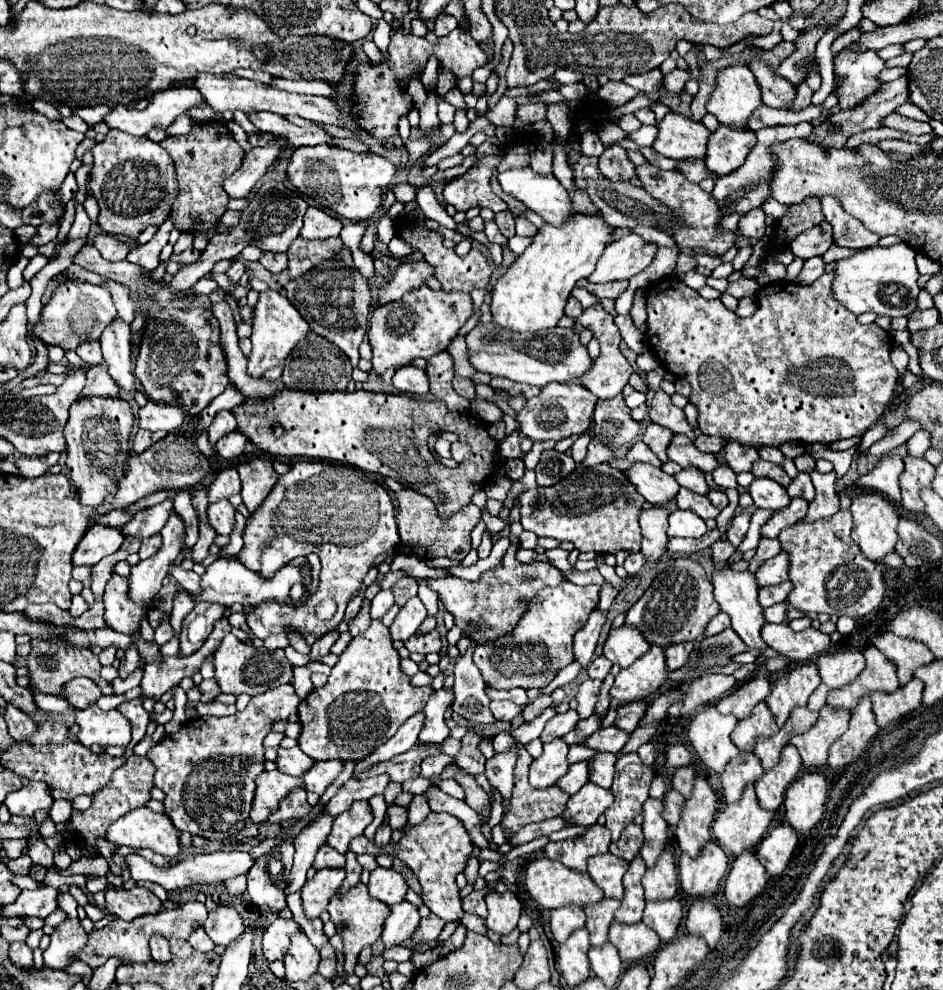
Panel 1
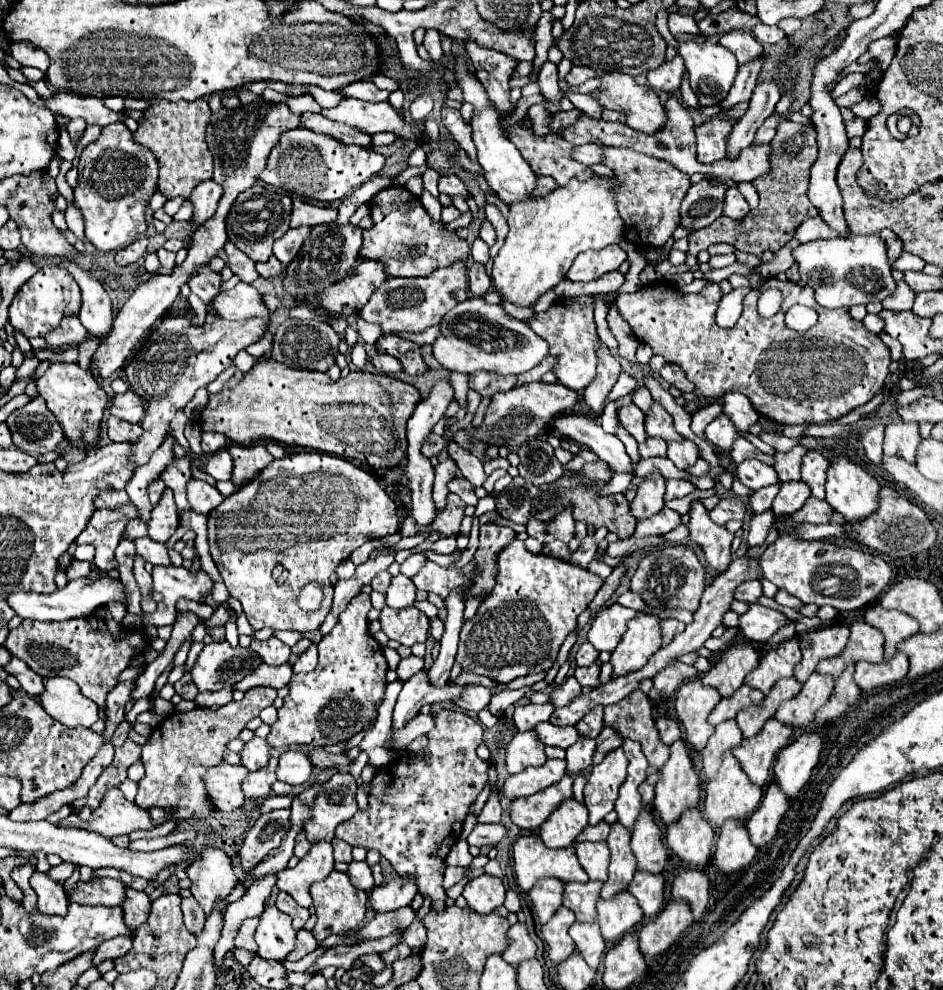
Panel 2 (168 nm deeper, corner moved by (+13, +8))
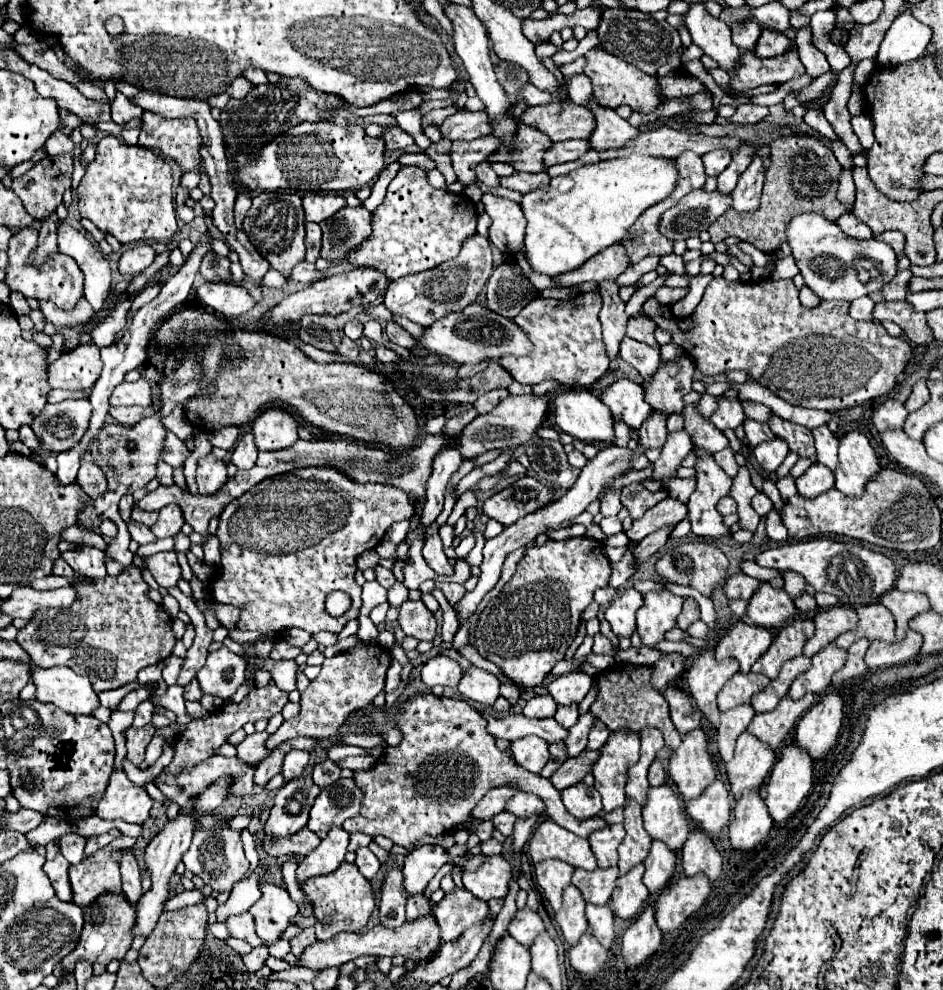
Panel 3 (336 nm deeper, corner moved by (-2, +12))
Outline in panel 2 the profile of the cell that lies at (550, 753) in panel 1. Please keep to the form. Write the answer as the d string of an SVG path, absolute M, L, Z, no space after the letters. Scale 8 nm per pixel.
M518 732L506 746L506 770L510 774L518 774L530 766L542 766L544 762L544 744L540 744L532 732Z

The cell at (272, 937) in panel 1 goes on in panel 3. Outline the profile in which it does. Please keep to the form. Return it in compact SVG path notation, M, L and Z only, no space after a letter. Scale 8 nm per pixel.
M249 912L241 914L241 916L231 916L227 920L227 930L233 938L241 938L241 940L249 942L251 946L261 946L263 944L263 940L259 940L259 936L255 934L255 920Z

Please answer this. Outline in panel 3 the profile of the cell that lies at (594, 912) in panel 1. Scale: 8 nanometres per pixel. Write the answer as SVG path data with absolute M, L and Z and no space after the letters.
M577 868L573 874L573 884L579 888L585 902L595 906L605 906L611 898L611 892L615 888L615 880L619 876L619 870L613 868L597 868L595 872L587 872Z

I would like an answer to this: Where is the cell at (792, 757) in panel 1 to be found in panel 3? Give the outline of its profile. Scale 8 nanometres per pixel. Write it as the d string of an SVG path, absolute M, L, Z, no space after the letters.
M807 694L801 700L783 698L773 712L755 714L751 720L747 732L751 732L755 738L763 740L769 748L777 750L789 736L789 732L797 726L801 716L815 704L815 696Z

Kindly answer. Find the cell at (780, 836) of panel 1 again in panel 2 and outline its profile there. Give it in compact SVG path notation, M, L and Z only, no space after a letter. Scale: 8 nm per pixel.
M770 782L766 786L760 806L756 808L756 812L750 814L750 818L746 822L746 828L750 830L750 838L752 838L754 846L764 846L776 836L778 826L784 818L784 812L788 810L788 806L790 806L788 796L780 790L780 786L776 782Z

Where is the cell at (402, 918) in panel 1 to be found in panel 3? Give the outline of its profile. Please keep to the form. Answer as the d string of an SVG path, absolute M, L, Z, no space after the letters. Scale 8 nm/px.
M419 846L417 850L413 850L405 858L405 866L403 866L405 892L409 896L423 894L431 878L447 862L455 862L455 858L449 858L443 846Z

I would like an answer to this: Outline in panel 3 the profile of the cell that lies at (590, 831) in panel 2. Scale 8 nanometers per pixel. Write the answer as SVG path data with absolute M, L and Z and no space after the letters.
M415 694L401 708L397 708L397 722L399 730L403 732L403 742L397 748L387 748L369 772L355 772L355 782L365 790L365 800L361 812L343 824L343 830L347 830L349 834L361 832L371 838L381 834L391 838L393 844L413 852L415 842L423 836L443 836L455 830L459 824L471 820L471 812L479 804L479 800L491 788L505 784L517 784L521 790L537 794L545 802L549 818L577 836L589 838L591 832L607 826L607 822L599 816L589 820L577 820L569 812L565 812L565 806L561 804L561 792L551 784L551 780L519 768L505 752L501 752L495 746L495 738L487 732L487 720L465 700L437 698L433 694Z

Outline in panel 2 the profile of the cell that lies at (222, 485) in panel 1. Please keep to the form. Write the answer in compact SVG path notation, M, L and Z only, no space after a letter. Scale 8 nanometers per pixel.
M226 448L218 450L216 454L212 454L212 458L208 460L206 464L206 474L210 474L214 480L230 480L232 476L232 468L234 468L234 462L232 462L232 456Z

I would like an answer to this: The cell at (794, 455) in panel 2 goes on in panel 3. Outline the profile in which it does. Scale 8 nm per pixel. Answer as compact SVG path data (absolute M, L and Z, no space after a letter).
M773 416L773 418L771 418L769 428L775 432L777 438L787 440L789 452L799 454L799 458L809 458L813 464L817 462L811 430L807 430L807 428L803 428L803 426L799 426L799 424L793 424L793 422L781 420L779 416Z

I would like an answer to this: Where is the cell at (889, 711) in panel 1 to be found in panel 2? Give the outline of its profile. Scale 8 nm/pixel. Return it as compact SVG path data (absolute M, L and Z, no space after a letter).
M896 652L892 660L870 664L870 662L858 662L854 680L864 692L872 692L876 686L894 686L900 682L908 672L908 656L904 652Z

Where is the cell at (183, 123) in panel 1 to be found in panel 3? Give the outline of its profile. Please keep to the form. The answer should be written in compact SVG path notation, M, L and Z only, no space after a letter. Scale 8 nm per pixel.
M118 91L111 104L111 114L115 123L124 125L134 118L141 118L143 110L139 106L133 105L127 97Z

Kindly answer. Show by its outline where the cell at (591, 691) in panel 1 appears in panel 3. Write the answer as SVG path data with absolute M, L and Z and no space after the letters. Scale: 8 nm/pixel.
M577 670L577 672L569 672L569 674L563 674L555 680L551 680L547 684L547 690L557 704L569 706L573 702L581 702L585 698L585 694L589 692L591 684L593 684L593 678L587 676L585 672Z

